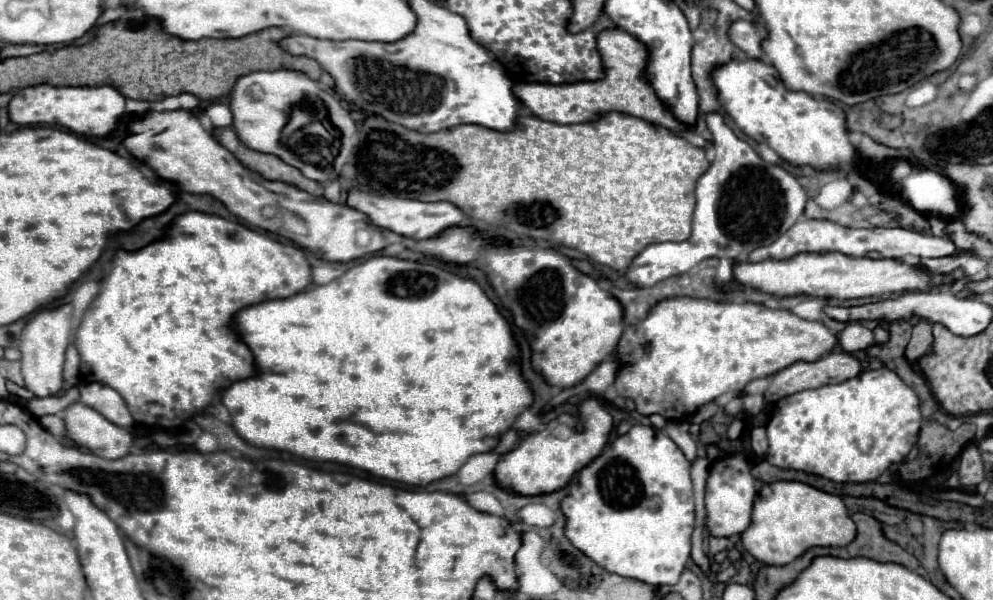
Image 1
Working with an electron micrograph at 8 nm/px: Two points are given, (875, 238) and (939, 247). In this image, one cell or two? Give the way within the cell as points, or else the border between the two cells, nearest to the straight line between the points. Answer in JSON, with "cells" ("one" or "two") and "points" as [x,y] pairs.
{"cells":"one","points":[[907,237]]}

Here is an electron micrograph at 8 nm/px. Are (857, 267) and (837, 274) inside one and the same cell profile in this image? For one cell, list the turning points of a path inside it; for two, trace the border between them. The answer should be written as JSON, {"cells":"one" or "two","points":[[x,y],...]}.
{"cells":"one","points":[[836,282]]}

